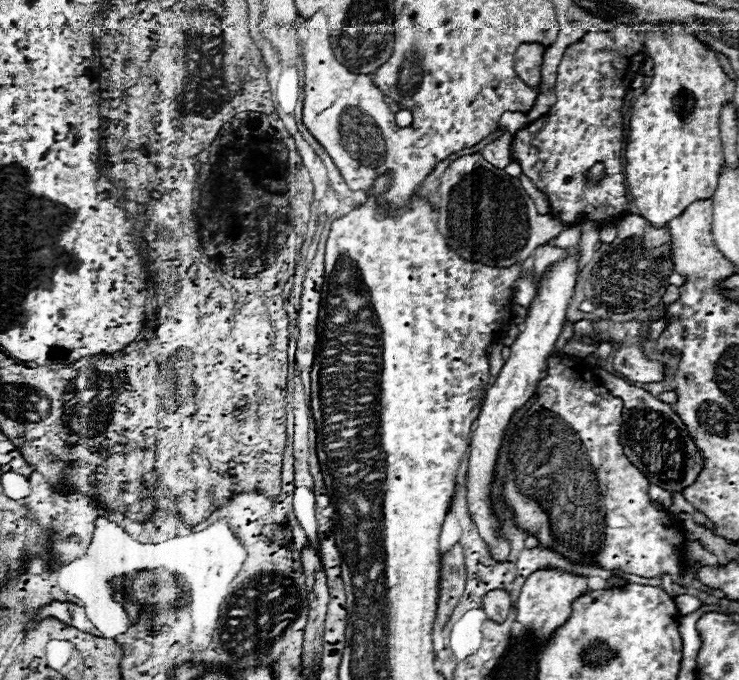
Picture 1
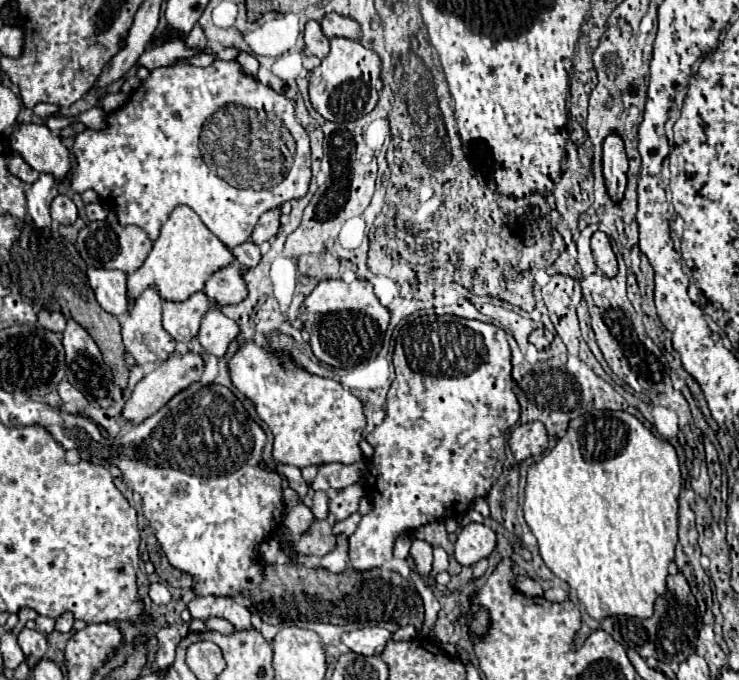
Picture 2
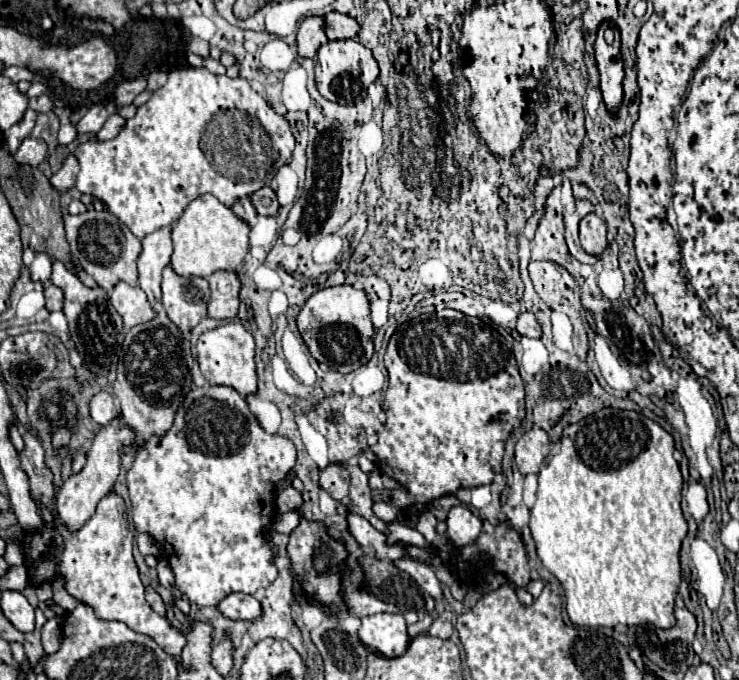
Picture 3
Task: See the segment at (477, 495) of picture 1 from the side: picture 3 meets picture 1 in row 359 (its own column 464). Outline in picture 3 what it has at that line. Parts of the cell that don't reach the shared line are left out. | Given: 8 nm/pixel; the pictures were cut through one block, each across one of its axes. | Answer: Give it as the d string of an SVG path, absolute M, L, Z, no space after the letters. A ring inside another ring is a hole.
M462 506L450 510L446 524L448 524L446 534L458 548L474 544L482 532L482 520L474 516L468 508L462 508Z

